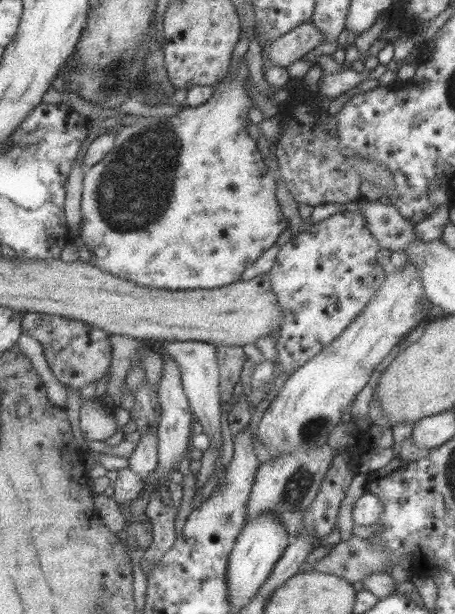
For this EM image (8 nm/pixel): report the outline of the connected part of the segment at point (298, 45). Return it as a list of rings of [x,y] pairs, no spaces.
[[[310,22],[303,23],[286,34],[280,34],[276,41],[262,47],[262,60],[269,60],[275,66],[287,68],[321,43],[322,33]]]

